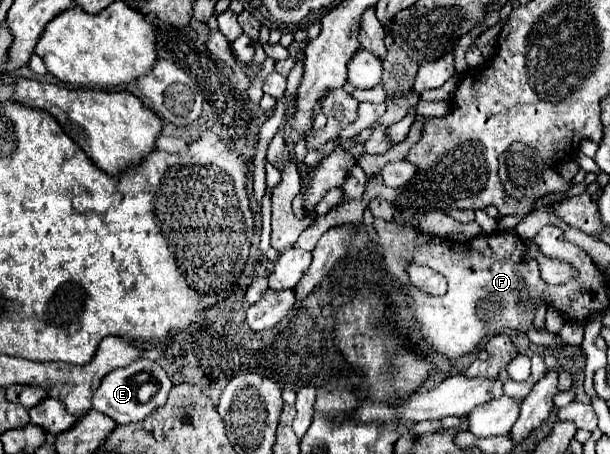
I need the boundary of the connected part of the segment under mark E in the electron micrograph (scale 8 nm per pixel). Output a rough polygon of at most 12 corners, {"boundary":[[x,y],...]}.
{"boundary":[[154,361],[110,371],[92,409],[134,423],[164,405],[172,383]]}

